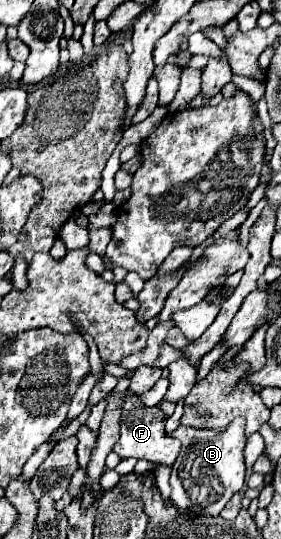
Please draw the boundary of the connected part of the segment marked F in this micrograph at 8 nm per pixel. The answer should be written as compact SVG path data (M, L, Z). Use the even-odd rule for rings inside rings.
M127 394L121 404L121 430L113 448L121 458L145 458L159 464L173 464L179 454L179 440L165 432L165 414L159 406L145 406L139 394Z

